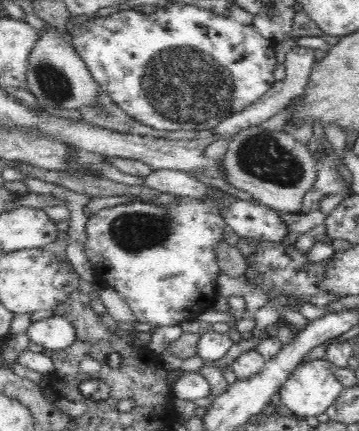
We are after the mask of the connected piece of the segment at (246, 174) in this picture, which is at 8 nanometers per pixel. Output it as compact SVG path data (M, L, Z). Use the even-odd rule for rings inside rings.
M250 126L231 135L228 151L221 159L224 169L224 179L236 189L248 192L255 201L262 203L269 209L275 209L282 213L302 214L305 196L314 188L318 178L318 164L307 145L297 142L289 133L283 131L271 131L260 127Z

